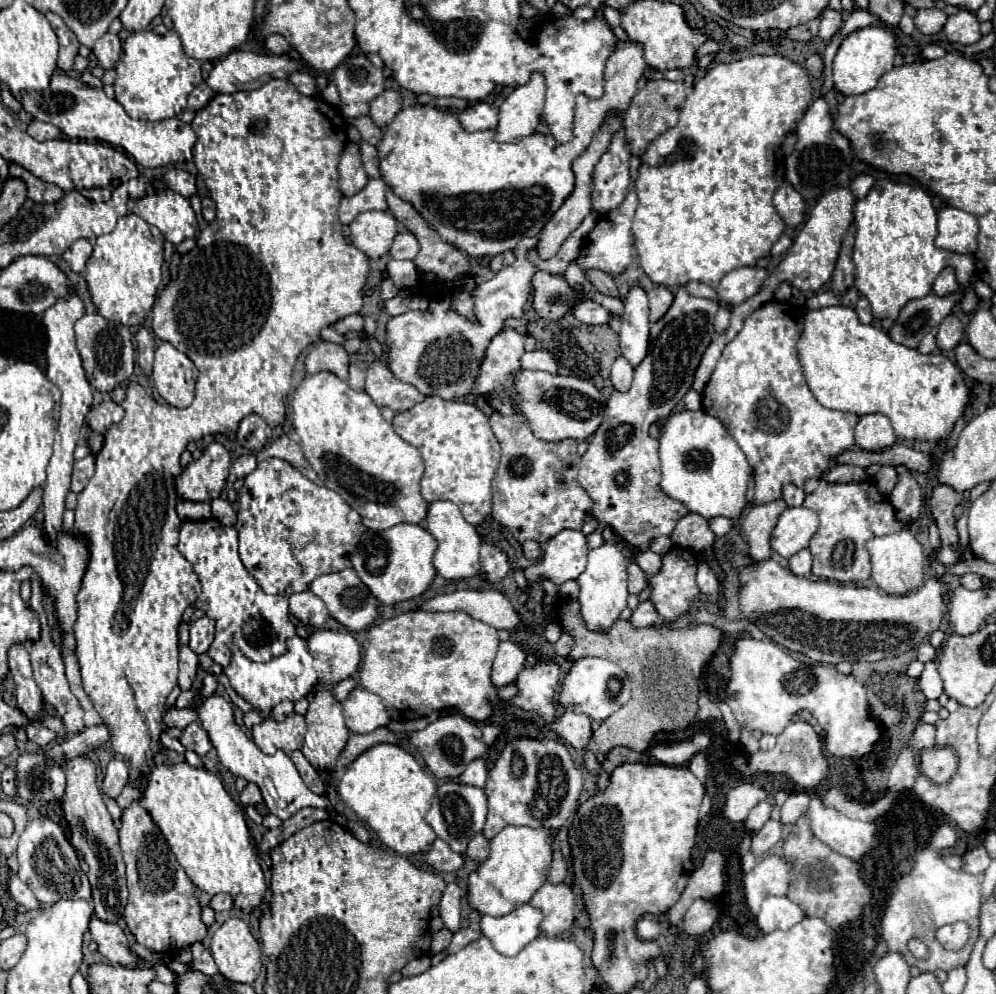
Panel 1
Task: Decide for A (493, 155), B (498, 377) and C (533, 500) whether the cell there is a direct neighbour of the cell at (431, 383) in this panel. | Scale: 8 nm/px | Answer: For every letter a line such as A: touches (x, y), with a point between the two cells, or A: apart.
A: touches (523, 238)
B: touches (483, 356)
C: apart

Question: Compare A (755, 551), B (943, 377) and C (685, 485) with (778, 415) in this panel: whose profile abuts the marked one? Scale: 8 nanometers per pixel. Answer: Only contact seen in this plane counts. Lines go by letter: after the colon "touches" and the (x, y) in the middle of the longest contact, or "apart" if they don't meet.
A: touches (766, 504)
B: touches (804, 377)
C: touches (732, 437)

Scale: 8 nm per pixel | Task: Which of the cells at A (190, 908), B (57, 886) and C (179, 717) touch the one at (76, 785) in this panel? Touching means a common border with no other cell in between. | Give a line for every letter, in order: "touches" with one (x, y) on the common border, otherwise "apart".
A: touches (125, 873)
B: touches (90, 886)
C: apart

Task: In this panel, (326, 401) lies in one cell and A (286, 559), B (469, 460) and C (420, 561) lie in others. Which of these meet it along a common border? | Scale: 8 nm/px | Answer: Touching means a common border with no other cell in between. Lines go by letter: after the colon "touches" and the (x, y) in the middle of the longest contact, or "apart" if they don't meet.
A: touches (346, 502)
B: touches (420, 456)
C: touches (393, 526)

